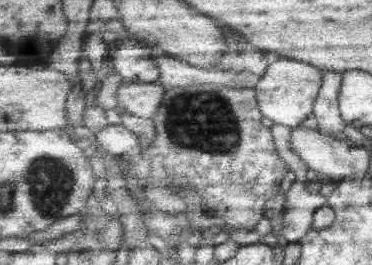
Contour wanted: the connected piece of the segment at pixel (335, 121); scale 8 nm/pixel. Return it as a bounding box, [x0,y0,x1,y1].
[312,72,348,136]

